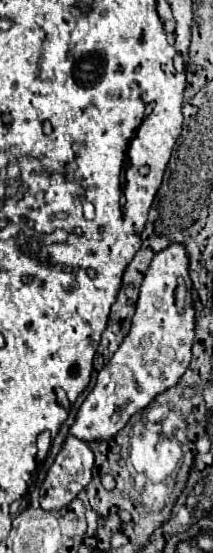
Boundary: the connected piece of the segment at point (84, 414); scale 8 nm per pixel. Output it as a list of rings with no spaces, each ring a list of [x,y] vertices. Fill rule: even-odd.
[[[172,243],[154,255],[140,287],[132,329],[122,341],[120,349],[98,373],[96,387],[82,403],[76,423],[70,427],[74,437],[88,443],[98,439],[112,439],[134,413],[144,409],[158,393],[174,387],[186,373],[192,361],[196,329],[194,299],[192,293],[190,297],[174,297],[174,293],[162,293],[162,289],[192,287],[188,263],[188,251],[182,243]]]

